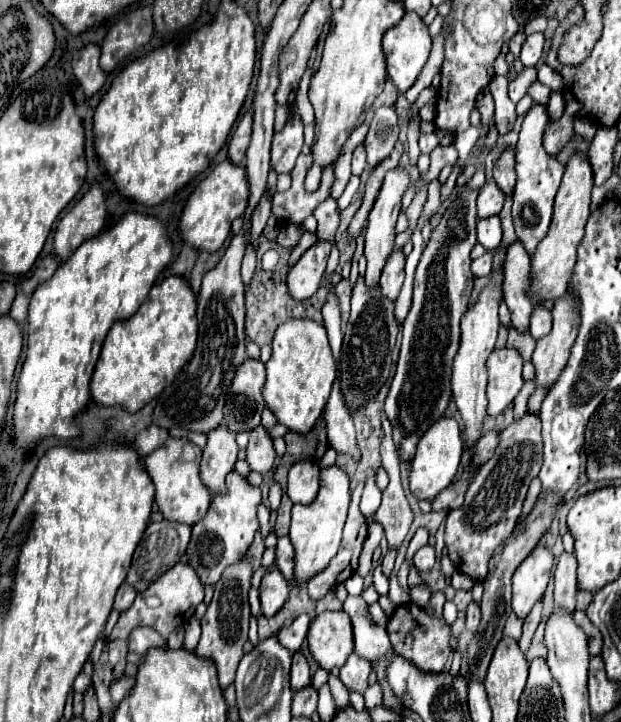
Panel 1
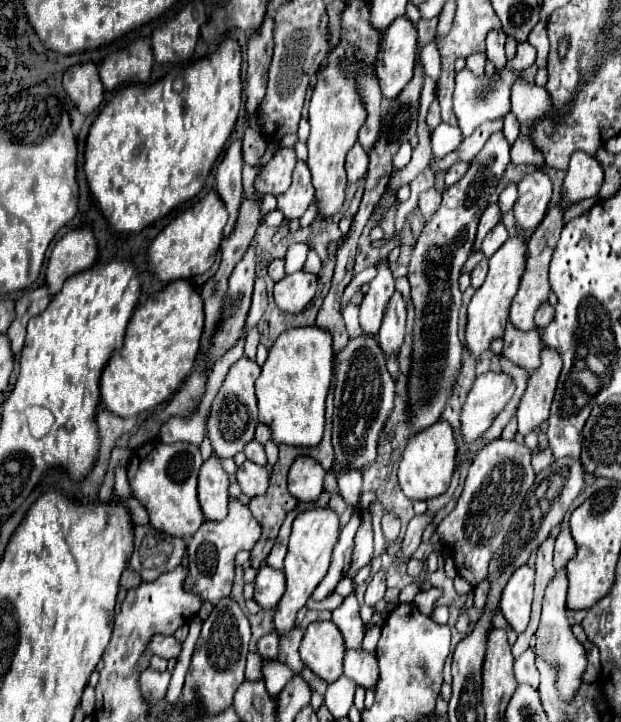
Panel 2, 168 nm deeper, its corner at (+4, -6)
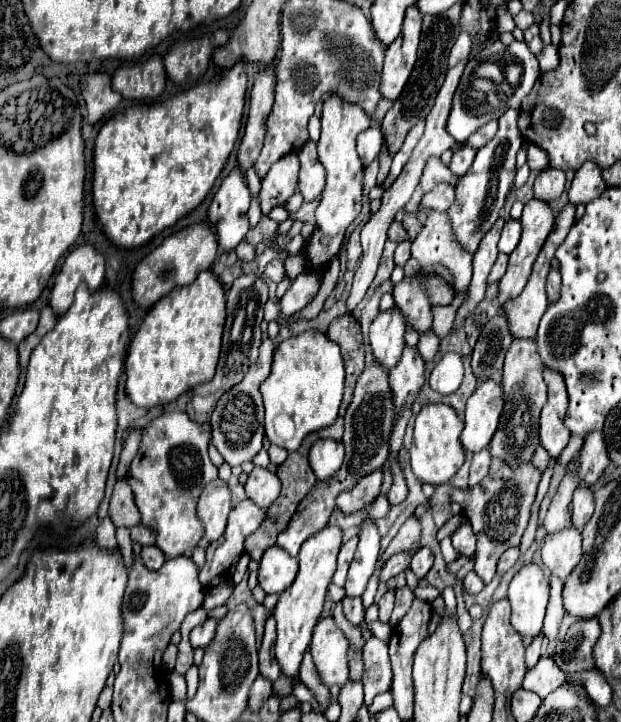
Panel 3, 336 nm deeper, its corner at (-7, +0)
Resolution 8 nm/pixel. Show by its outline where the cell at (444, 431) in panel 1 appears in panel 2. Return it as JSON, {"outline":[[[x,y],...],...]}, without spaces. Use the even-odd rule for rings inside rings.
{"outline":[[[437,420],[433,426],[415,432],[405,446],[401,464],[399,464],[399,484],[403,494],[409,500],[429,500],[443,494],[449,488],[457,458],[457,444],[453,428],[445,420]]]}

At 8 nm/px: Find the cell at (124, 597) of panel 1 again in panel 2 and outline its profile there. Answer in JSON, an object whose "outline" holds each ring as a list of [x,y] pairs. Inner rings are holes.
{"outline":[[[125,568],[125,572],[123,572],[123,576],[121,576],[121,586],[123,588],[135,588],[135,586],[139,586],[143,580],[141,580],[141,576],[135,572],[135,570],[131,570],[131,568]]]}

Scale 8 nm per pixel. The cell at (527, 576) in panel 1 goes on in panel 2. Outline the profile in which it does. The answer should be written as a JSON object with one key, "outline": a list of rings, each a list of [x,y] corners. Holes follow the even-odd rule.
{"outline":[[[525,564],[519,570],[515,570],[515,574],[509,578],[501,594],[501,614],[517,634],[521,634],[529,624],[533,602],[533,580],[535,570]]]}

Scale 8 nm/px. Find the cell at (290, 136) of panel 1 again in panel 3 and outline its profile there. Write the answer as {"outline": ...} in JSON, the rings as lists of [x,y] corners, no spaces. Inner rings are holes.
{"outline":[[[290,152],[288,156],[272,164],[266,178],[261,180],[259,192],[259,204],[264,214],[268,214],[274,206],[282,206],[294,194],[298,184],[298,170],[300,160],[296,152]]]}

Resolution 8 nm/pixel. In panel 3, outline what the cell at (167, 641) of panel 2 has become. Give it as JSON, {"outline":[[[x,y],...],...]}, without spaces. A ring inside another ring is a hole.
{"outline":[[[208,618],[204,624],[192,628],[192,632],[190,632],[192,648],[204,648],[212,640],[214,630],[216,630],[216,620],[214,618]]]}

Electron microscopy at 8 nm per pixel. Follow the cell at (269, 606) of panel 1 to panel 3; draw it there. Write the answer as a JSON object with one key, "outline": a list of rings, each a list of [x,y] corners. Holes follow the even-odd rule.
{"outline":[[[270,548],[260,560],[258,584],[266,594],[282,594],[290,588],[298,574],[298,560],[288,556],[282,548]]]}

